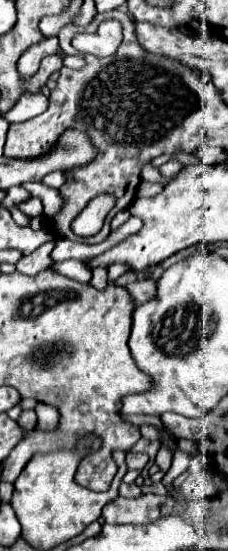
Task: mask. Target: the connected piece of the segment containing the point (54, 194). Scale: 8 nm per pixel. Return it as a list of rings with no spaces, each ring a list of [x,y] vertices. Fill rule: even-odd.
[[[28,181],[28,183],[24,183],[24,187],[26,187],[34,197],[38,197],[38,199],[42,201],[44,213],[46,213],[48,217],[50,217],[50,215],[56,215],[58,209],[62,207],[62,197],[58,195],[58,189],[50,189],[50,187],[46,187],[46,185],[42,185],[42,183],[36,183],[36,181]]]

